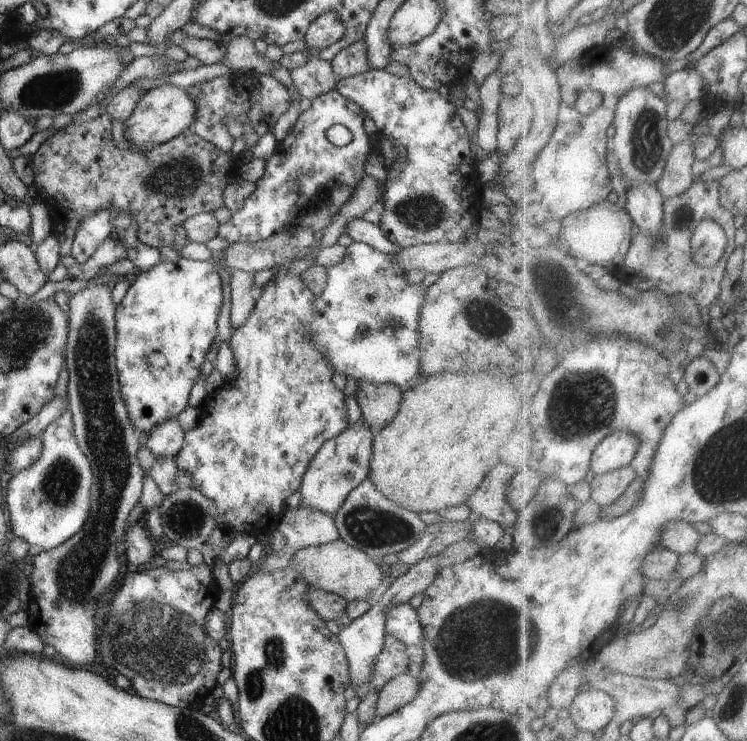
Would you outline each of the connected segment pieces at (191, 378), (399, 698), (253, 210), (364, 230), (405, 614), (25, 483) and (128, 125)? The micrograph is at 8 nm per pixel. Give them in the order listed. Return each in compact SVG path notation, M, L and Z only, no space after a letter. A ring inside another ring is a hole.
M182 257L176 263L162 260L154 268L141 271L120 304L115 306L115 363L119 389L128 407L129 419L138 432L148 434L155 424L177 417L188 406L190 390L201 374L206 353L218 337L216 320L224 300L222 292L222 278L216 264ZM154 354L162 354L164 364L152 366L150 358Z
M402 673L389 680L378 692L375 706L375 720L392 714L396 709L402 708L418 695L419 680Z
M335 88L313 98L310 108L299 114L288 135L277 141L276 151L266 160L264 176L256 183L254 193L233 213L229 223L220 224L217 236L229 243L269 239L269 236L291 228L289 223L294 218L316 212L322 202L330 198L335 187L348 184L355 188L366 175L364 164L374 150L364 129L364 114L358 103L347 99ZM334 124L342 124L350 130L352 141L348 145L339 147L326 139L326 130Z
M363 217L353 218L347 222L345 232L352 238L354 243L364 243L373 249L393 255L400 252L401 248L394 244L381 230L378 225L364 220Z
M410 603L391 606L385 614L385 629L388 635L395 636L406 646L421 646L423 628L417 610Z
M66 407L65 411L42 431L41 439L43 449L38 460L35 460L27 469L7 477L4 483L4 493L12 536L24 538L28 544L47 551L72 538L88 520L93 472L88 457L82 452L75 437L73 414L69 407Z
M163 85L148 90L134 107L132 114L123 122L124 145L126 149L140 152L153 149L168 139L180 134L194 122L196 103L187 95L185 88L176 85Z

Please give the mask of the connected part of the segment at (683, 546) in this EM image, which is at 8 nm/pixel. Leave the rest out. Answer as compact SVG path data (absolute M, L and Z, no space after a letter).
M675 520L670 527L663 530L663 539L661 542L670 550L684 555L690 552L697 552L702 533L694 526L694 524Z

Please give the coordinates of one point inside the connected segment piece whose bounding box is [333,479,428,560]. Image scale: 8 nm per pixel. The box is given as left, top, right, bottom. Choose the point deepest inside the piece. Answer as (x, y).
(367, 520)

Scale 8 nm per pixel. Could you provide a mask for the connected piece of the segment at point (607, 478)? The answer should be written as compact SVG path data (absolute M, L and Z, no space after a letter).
M632 465L597 475L592 482L593 498L602 507L612 506L625 495L638 477L639 474Z

